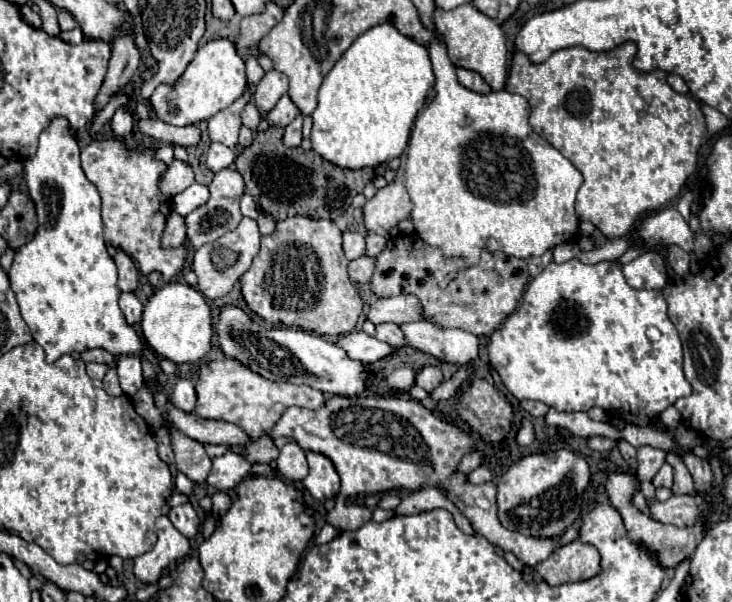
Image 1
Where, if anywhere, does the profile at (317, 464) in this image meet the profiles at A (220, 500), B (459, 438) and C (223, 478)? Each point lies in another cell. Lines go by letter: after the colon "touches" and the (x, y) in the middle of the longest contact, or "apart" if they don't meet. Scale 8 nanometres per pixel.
A: apart
B: touches (331, 463)
C: apart

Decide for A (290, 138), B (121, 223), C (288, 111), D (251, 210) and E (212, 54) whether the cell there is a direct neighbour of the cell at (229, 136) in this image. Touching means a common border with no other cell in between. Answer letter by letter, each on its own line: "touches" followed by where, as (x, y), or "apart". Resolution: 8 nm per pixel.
A: apart
B: apart
C: apart
D: apart
E: touches (228, 105)

